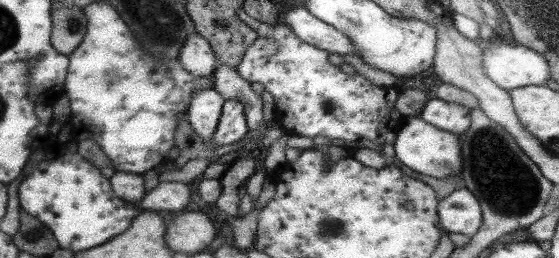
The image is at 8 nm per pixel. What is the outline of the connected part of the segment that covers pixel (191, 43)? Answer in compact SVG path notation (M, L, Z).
M197 33L189 35L177 51L178 61L193 77L207 77L215 69L216 57L209 43Z

